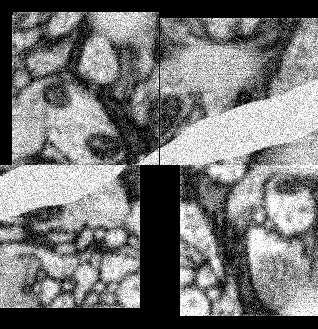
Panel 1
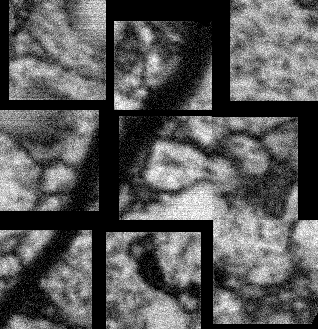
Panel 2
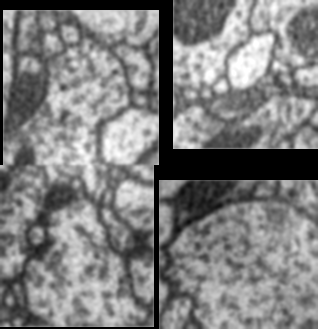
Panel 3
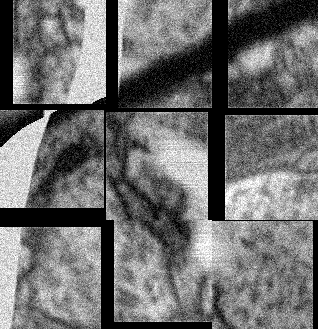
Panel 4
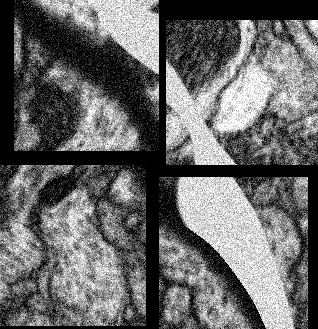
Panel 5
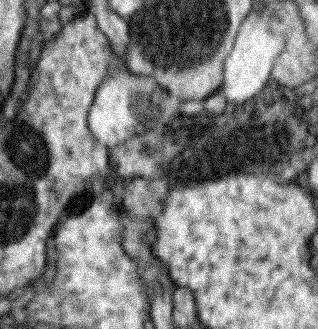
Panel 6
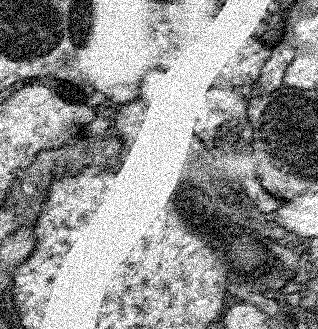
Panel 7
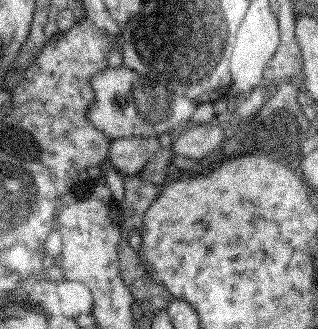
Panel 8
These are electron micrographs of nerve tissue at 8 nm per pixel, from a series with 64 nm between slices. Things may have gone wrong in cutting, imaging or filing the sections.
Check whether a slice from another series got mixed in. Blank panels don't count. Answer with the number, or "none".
1

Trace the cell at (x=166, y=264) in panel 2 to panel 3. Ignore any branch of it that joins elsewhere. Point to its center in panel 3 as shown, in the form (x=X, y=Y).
(x=82, y=280)

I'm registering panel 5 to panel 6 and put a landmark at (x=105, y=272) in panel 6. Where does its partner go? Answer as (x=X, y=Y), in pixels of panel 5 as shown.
(x=89, y=255)

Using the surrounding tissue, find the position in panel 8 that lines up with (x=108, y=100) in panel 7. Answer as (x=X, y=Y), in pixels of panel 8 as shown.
(x=102, y=166)

